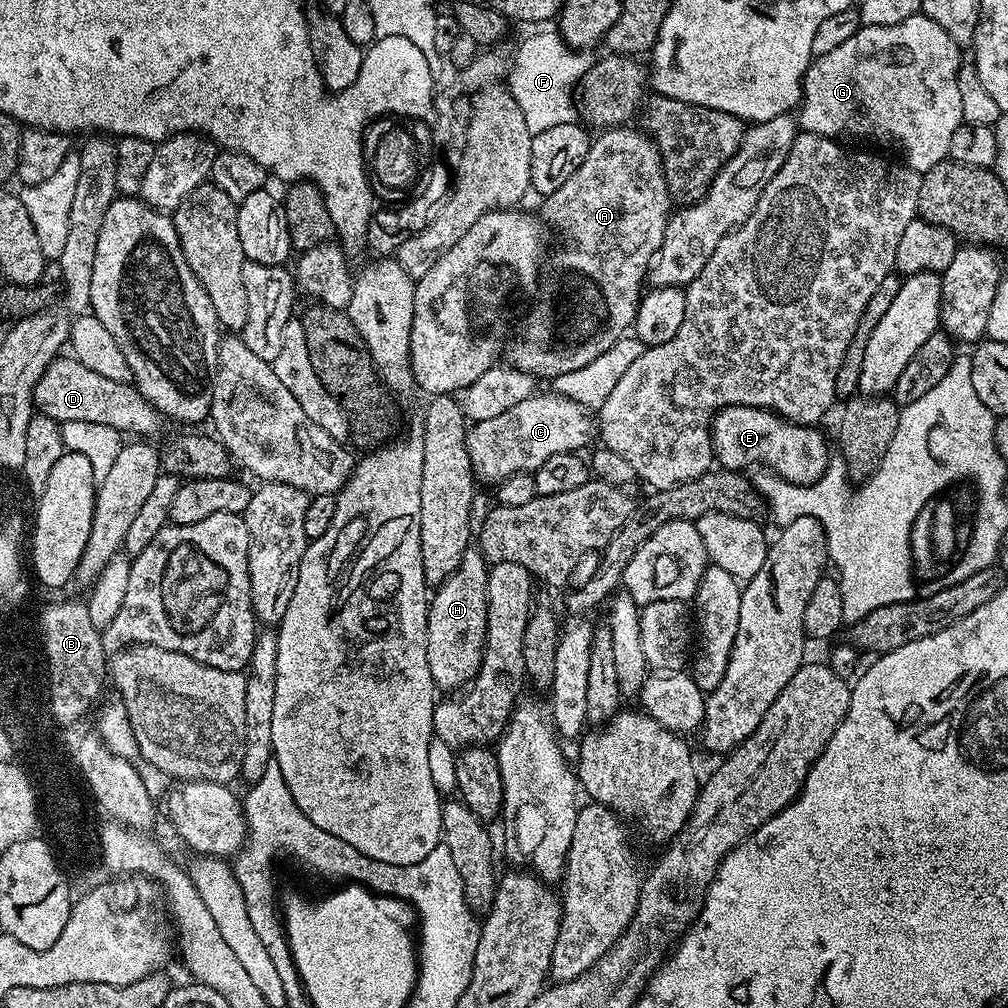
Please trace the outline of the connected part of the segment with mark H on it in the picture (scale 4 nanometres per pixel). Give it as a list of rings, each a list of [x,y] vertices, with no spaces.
[[[470,546],[466,550],[462,562],[458,562],[458,566],[454,570],[454,574],[450,574],[450,578],[446,578],[441,584],[435,585],[434,591],[431,593],[428,602],[428,621],[426,622],[426,662],[430,662],[430,678],[435,682],[437,689],[456,688],[452,690],[460,690],[471,684],[472,680],[478,674],[480,664],[484,661],[484,643],[486,642],[486,618],[488,617],[488,570],[489,565],[486,563],[483,554],[476,546]]]

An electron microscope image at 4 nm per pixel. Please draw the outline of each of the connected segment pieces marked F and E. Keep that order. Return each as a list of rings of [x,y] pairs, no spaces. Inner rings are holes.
[[[536,32],[526,37],[518,46],[506,74],[506,87],[518,103],[532,135],[550,126],[571,124],[577,119],[578,104],[574,99],[580,79],[588,72],[589,53],[571,48],[559,34]]]
[[[726,406],[712,418],[710,431],[714,456],[725,469],[748,470],[755,464],[791,484],[812,484],[828,469],[828,440],[816,426],[794,424],[754,406]]]

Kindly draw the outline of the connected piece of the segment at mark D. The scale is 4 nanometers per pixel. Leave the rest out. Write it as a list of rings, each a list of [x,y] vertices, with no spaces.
[[[61,354],[50,361],[48,368],[36,383],[34,404],[39,415],[57,420],[59,424],[101,424],[121,434],[133,432],[136,435],[133,437],[136,438],[154,438],[150,436],[158,435],[164,424],[166,425],[165,417],[161,416],[157,408],[131,383],[114,378],[102,378],[102,374],[94,374],[94,370],[82,366],[82,362],[78,362],[71,354]]]

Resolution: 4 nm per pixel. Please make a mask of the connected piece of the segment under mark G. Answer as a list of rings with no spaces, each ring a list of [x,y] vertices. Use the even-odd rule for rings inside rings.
[[[917,14],[906,18],[906,22],[898,22],[898,26],[862,26],[850,38],[846,38],[846,42],[842,42],[842,46],[838,46],[835,50],[830,50],[830,54],[822,54],[815,57],[808,66],[808,71],[804,73],[802,81],[802,103],[799,105],[798,124],[805,132],[813,132],[819,136],[830,136],[833,138],[844,138],[840,136],[849,136],[852,140],[873,140],[876,144],[884,144],[888,140],[888,136],[892,140],[900,143],[900,148],[904,151],[902,156],[903,163],[918,173],[928,172],[934,166],[938,166],[943,160],[948,159],[948,151],[950,150],[950,134],[954,134],[954,130],[958,130],[958,126],[964,123],[962,118],[962,97],[958,91],[958,70],[962,63],[961,45],[954,42],[954,38],[950,38],[950,34],[946,34],[946,30],[942,30],[942,26],[938,26],[938,22],[934,22],[929,16]]]

